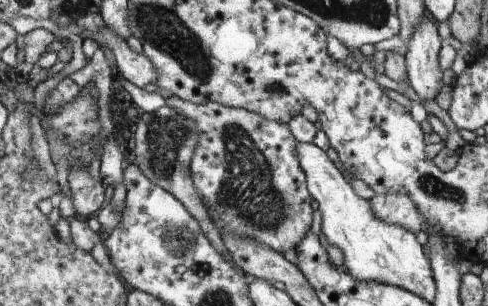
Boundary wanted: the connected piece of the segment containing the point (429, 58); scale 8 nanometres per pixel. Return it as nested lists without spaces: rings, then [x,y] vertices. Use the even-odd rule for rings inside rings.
[[[426,16],[413,28],[405,54],[408,84],[424,100],[432,100],[442,86],[442,70],[438,66],[440,46],[443,44],[440,44],[436,24]]]

